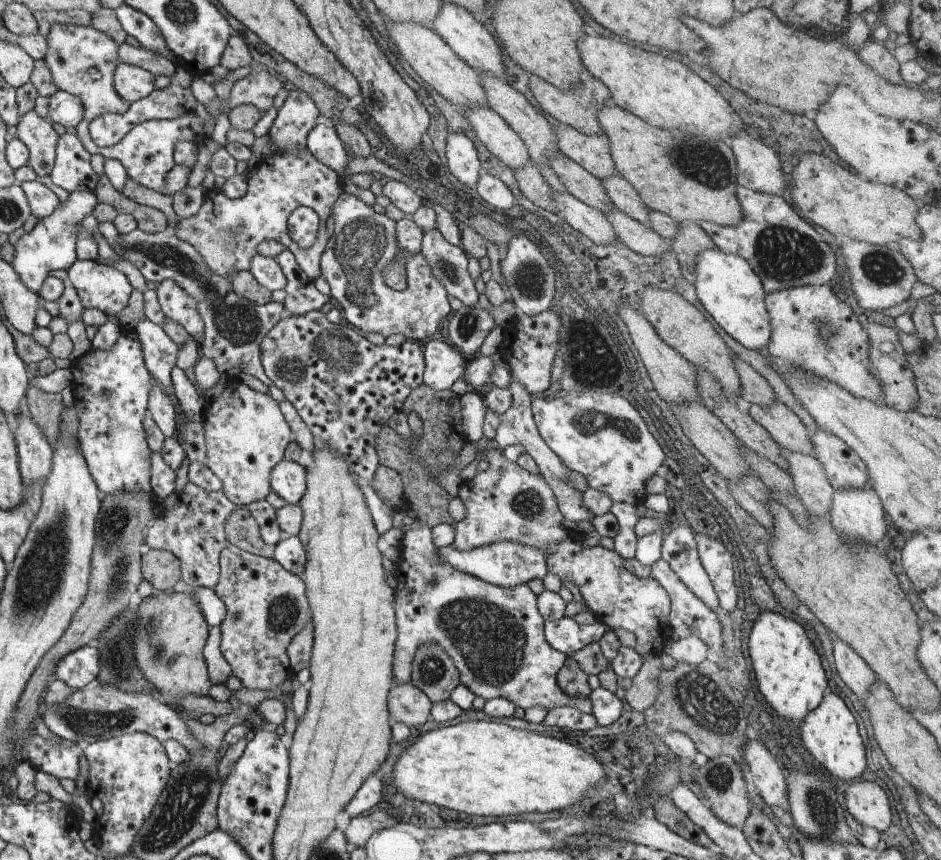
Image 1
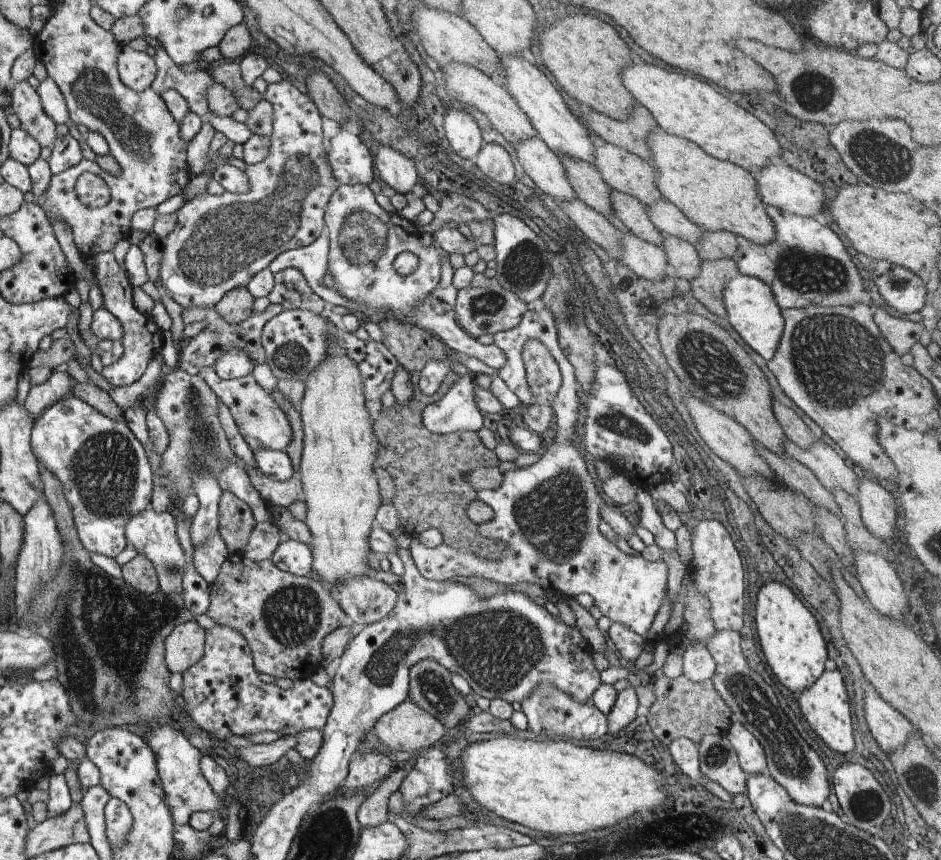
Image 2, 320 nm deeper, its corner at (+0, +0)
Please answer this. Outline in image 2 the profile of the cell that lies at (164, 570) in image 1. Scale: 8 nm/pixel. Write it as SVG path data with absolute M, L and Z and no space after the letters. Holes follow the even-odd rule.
M136 554L131 563L121 567L124 573L123 580L128 585L132 585L137 592L151 595L160 591L160 578L148 557Z

